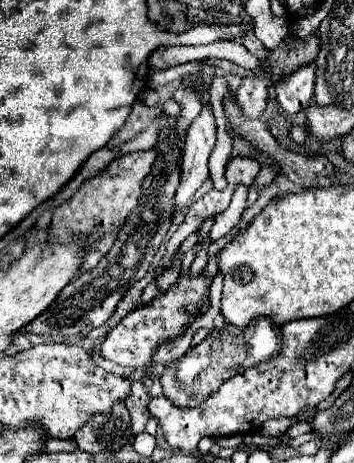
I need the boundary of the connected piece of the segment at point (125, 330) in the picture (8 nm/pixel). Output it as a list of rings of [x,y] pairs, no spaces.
[[[191,269],[179,271],[175,287],[169,287],[151,303],[133,309],[129,315],[123,317],[119,325],[115,325],[107,333],[101,345],[101,355],[121,367],[147,367],[151,363],[153,349],[181,337],[187,331],[187,327],[205,311],[205,305],[209,303],[209,287],[211,281],[205,271],[199,275],[191,275]]]

